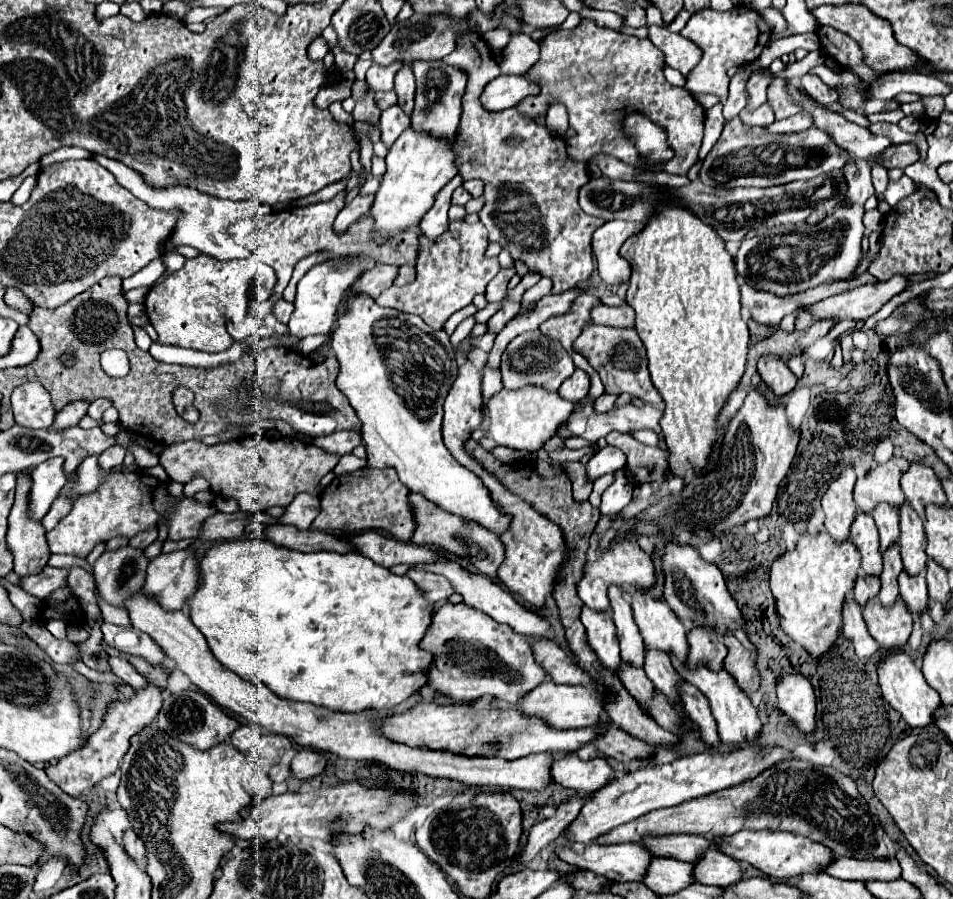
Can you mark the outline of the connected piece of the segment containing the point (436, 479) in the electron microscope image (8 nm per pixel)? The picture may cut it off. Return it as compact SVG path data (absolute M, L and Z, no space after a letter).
M349 295L347 297L347 313L337 319L335 339L331 339L331 351L339 361L339 377L337 387L345 393L351 407L357 411L363 431L363 443L367 449L367 465L375 469L395 469L401 483L407 485L409 491L421 493L429 497L441 509L473 519L485 529L493 533L503 533L509 527L509 517L495 509L489 491L481 483L481 479L469 469L465 469L443 443L441 437L441 417L443 417L443 401L447 397L449 387L457 379L457 363L455 351L445 331L435 331L425 325L415 315L405 315L395 309L379 307L371 297Z

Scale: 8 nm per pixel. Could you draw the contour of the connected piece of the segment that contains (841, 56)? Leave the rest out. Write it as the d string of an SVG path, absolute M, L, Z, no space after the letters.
M819 27L817 35L821 39L823 49L827 49L827 55L835 59L841 67L847 71L853 71L863 83L873 83L877 81L885 71L875 71L867 63L863 63L863 53L861 47L855 39L849 35L833 29L833 27Z

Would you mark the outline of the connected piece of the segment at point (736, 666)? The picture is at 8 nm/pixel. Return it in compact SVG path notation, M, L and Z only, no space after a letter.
M725 633L723 641L729 649L725 663L723 663L725 669L729 669L729 673L733 673L733 677L741 685L741 689L747 695L751 695L753 691L759 689L759 671L755 669L751 649L747 649L747 645L743 645L733 633Z

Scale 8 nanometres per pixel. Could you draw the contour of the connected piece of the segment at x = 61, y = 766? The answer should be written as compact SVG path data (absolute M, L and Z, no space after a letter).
M101 641L103 649L107 653L115 651L119 653L121 657L125 657L143 677L147 677L147 687L143 689L137 689L135 695L127 701L111 701L107 705L107 711L103 715L103 725L99 727L97 733L93 733L87 741L87 745L79 751L73 751L69 757L63 757L59 759L55 765L47 767L47 775L53 783L57 783L67 795L71 797L79 797L85 789L93 787L99 779L111 775L117 771L119 767L119 761L123 759L123 755L127 753L129 749L129 739L133 737L133 733L137 733L137 729L143 729L145 725L153 723L153 719L157 717L161 705L163 705L163 691L167 689L167 679L169 679L169 671L163 669L163 667L155 667L151 665L149 661L145 661L143 657L135 657L135 655L125 655L113 647L109 647L105 641Z

